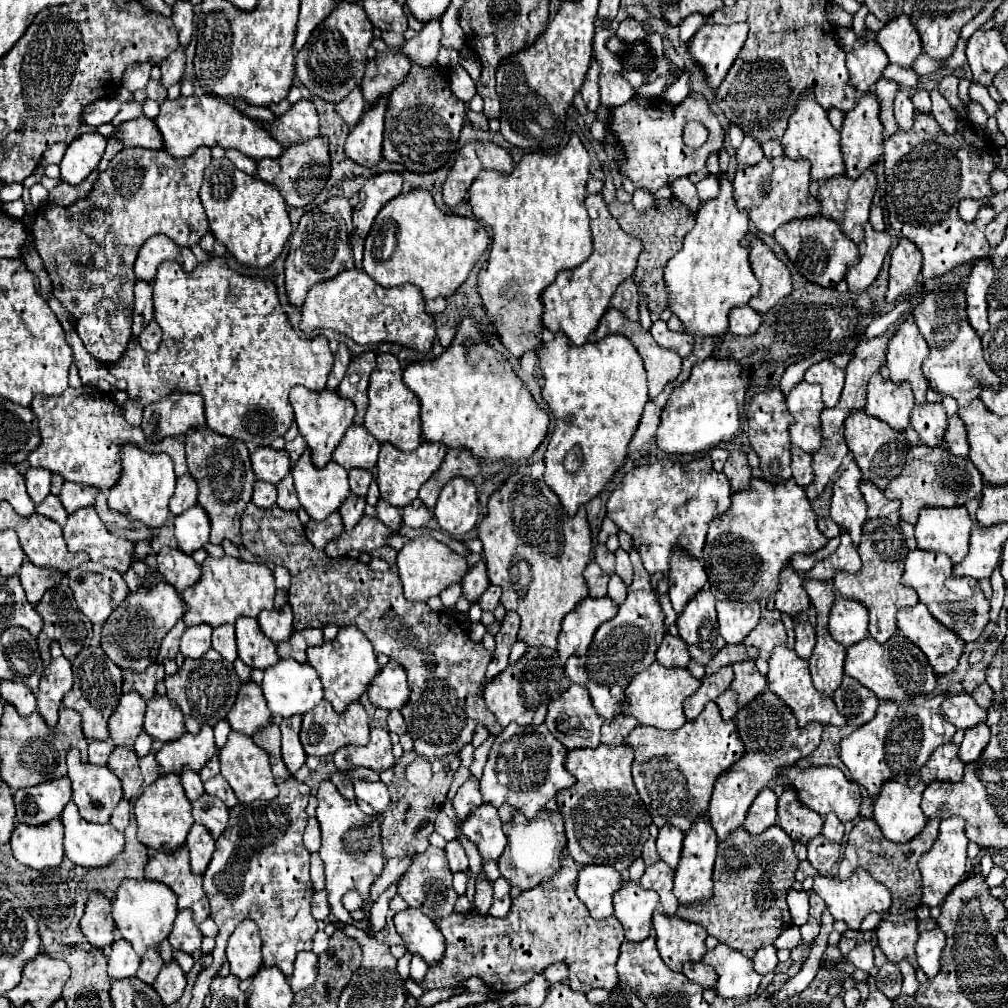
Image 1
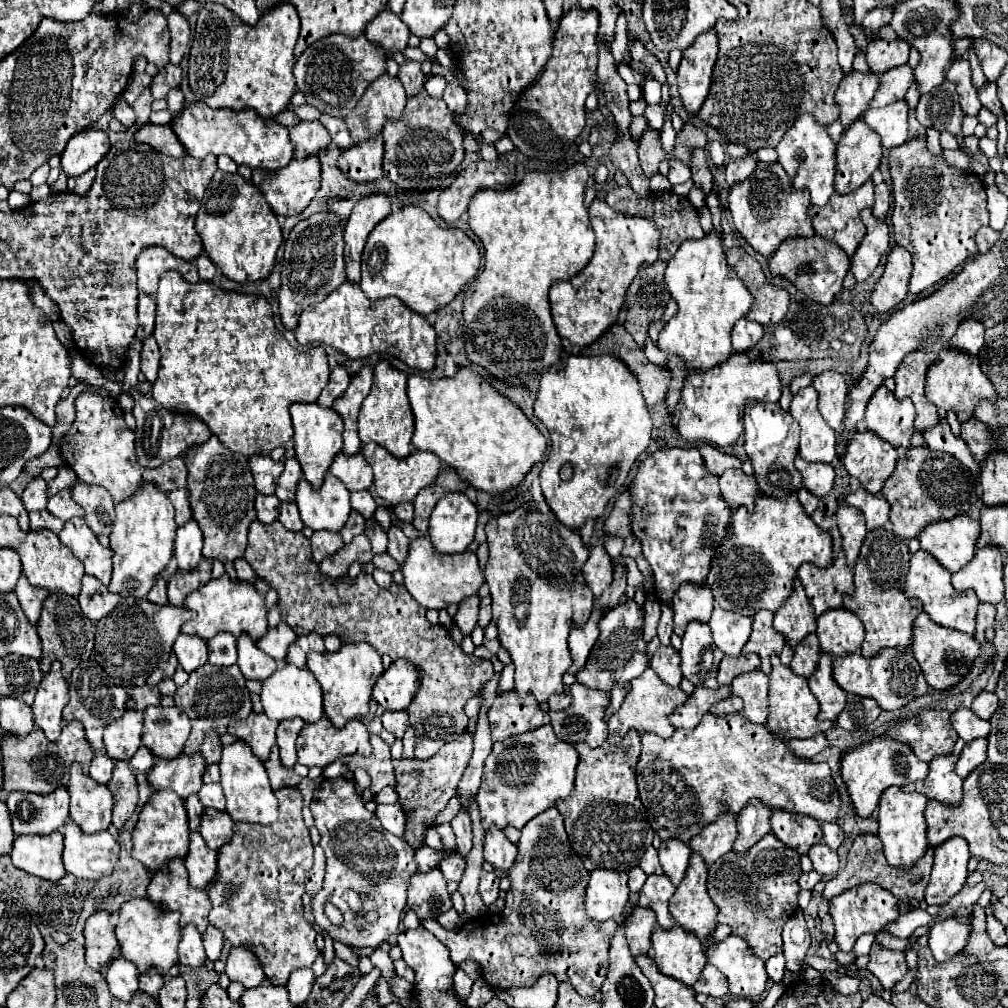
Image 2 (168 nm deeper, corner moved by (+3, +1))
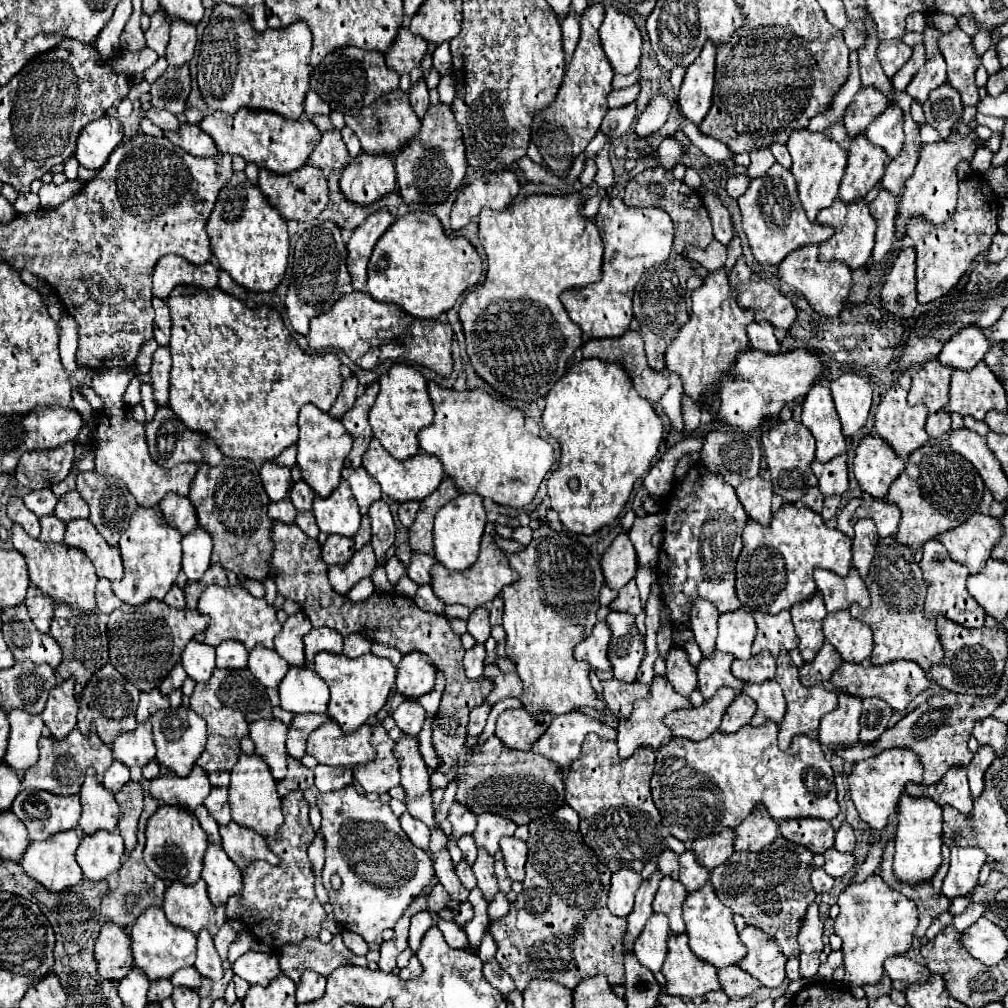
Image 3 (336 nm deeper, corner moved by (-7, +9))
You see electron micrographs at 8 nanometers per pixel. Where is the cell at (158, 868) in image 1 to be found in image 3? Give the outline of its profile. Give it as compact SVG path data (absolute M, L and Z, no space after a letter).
M203 878L189 886L173 882L165 890L163 910L171 924L187 928L193 934L199 934L199 930L205 928L211 936L215 936L225 922L223 906L215 906L209 900Z

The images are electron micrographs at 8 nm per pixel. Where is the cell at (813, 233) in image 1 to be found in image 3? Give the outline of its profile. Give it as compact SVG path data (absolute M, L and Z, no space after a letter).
M811 244L809 248L797 248L797 252L789 254L779 264L779 278L783 282L787 282L791 288L805 294L805 298L809 300L813 310L817 310L823 316L837 316L851 292L851 268L837 260L821 262L819 246L815 246L815 244Z

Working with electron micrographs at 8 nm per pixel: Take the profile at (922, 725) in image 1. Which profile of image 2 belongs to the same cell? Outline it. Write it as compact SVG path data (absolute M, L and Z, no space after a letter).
M885 736L871 738L869 744L863 744L863 746L851 750L841 760L841 776L847 784L847 792L851 796L855 814L861 818L869 818L875 812L881 794L889 786L905 786L909 782L925 780L927 774L929 774L929 764L917 760L913 756L911 748L907 748L905 744L899 744Z

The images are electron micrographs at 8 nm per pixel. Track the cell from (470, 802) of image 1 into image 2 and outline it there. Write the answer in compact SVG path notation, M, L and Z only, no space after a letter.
M459 812L453 820L451 820L451 826L455 830L455 836L457 836L457 854L461 854L465 860L469 856L469 850L473 848L473 834L471 834L471 818L469 814L465 812Z

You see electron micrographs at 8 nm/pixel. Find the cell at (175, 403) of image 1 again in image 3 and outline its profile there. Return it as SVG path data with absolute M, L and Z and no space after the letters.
M159 406L155 412L155 418L145 424L145 440L149 446L151 458L163 468L171 468L181 462L219 464L219 460L223 458L219 444L213 442L213 438L209 438L207 434L197 434L197 432L185 428L185 424L177 418L177 414L169 406Z

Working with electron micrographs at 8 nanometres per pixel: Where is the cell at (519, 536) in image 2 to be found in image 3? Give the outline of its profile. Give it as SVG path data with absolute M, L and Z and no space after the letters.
M547 520L539 522L539 528L533 530L533 540L525 550L519 550L515 554L507 554L511 568L519 574L519 580L505 586L501 592L501 598L505 602L505 614L503 614L503 628L507 632L507 656L517 664L517 674L523 682L523 694L521 700L525 704L525 710L531 714L539 712L551 712L551 714L567 714L581 706L591 706L597 710L605 710L603 700L597 698L589 684L589 664L577 662L573 656L573 648L579 640L589 636L593 630L597 618L595 612L601 606L599 604L599 590L605 584L601 562L591 554L589 548L585 548L573 534L553 530Z

